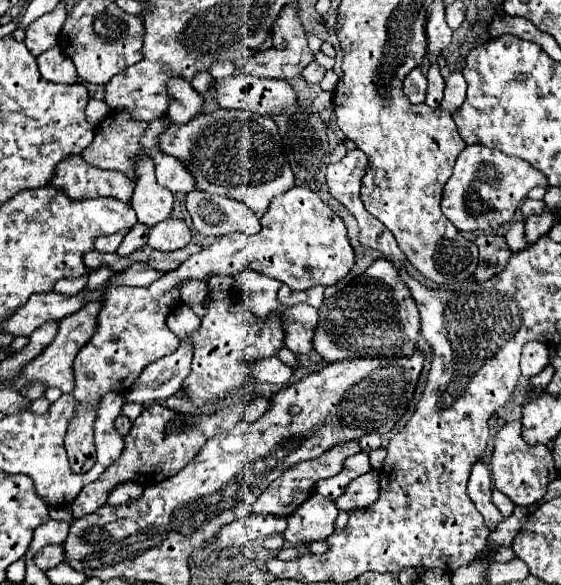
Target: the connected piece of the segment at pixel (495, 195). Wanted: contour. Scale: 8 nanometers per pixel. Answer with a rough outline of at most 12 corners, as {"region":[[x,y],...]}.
{"region":[[483,145],[457,157],[441,211],[497,229],[545,175]]}

